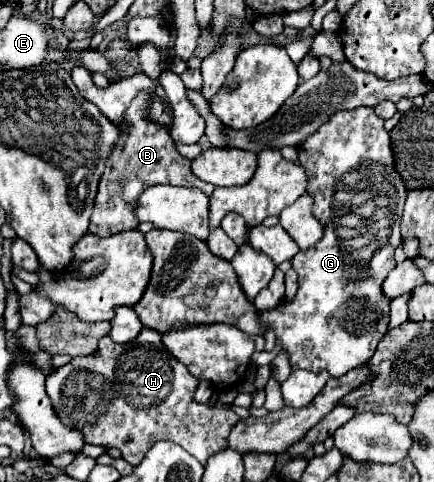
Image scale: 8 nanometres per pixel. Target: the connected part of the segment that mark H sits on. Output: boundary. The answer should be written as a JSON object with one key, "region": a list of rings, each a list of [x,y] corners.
{"region":[[[145,328],[135,340],[127,344],[117,344],[109,336],[99,342],[99,350],[91,356],[73,358],[69,364],[57,368],[51,376],[47,376],[45,392],[53,402],[57,416],[69,428],[77,428],[85,434],[87,444],[99,444],[109,448],[119,448],[123,458],[137,466],[147,450],[159,440],[177,442],[191,456],[195,456],[201,464],[205,464],[213,454],[227,448],[227,436],[237,424],[239,416],[229,408],[211,408],[207,404],[195,402],[193,394],[199,380],[189,374],[189,370],[163,346],[161,336],[149,328]]]}

